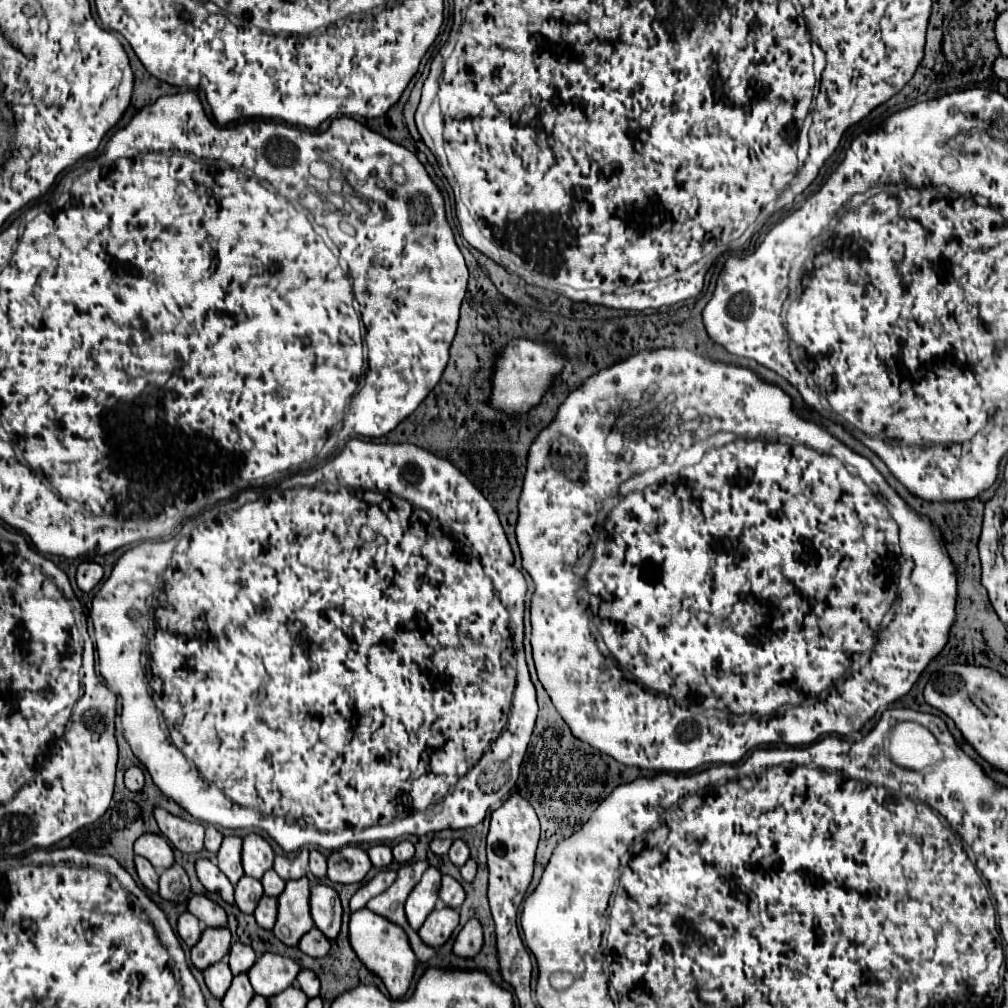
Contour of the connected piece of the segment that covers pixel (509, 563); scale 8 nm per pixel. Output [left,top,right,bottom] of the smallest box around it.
[90,437,538,853]

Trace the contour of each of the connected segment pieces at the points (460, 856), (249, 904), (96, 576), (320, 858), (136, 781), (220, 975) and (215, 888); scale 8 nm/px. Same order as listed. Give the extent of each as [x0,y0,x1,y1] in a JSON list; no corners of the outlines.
[[448,839,470,867],[236,875,264,913],[76,561,104,593],[310,849,326,879],[124,765,144,791],[204,961,232,1001],[196,859,234,903]]

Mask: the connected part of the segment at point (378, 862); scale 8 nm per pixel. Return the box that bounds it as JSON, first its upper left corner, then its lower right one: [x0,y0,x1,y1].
[368,845,394,869]

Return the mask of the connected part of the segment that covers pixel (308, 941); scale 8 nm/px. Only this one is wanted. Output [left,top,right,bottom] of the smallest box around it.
[298,927,330,959]

